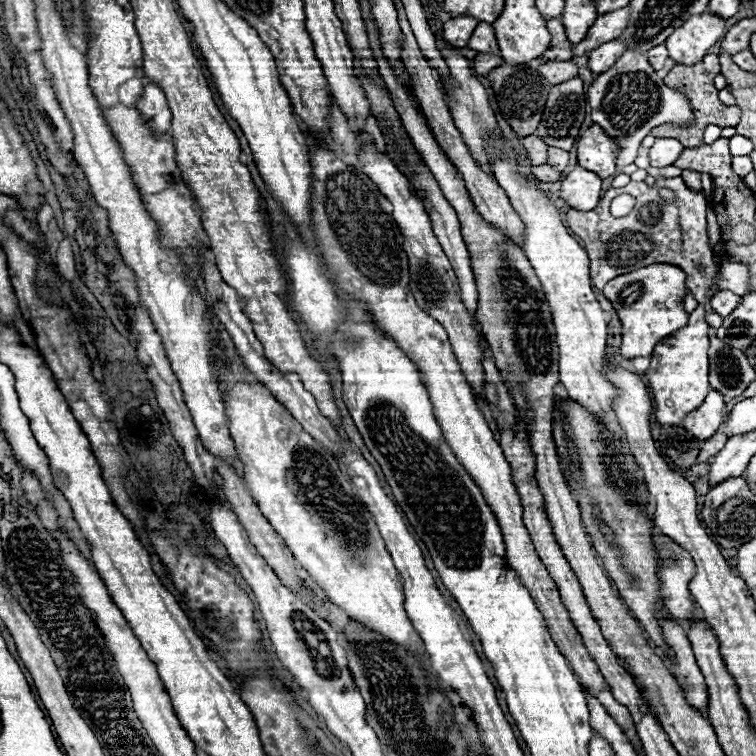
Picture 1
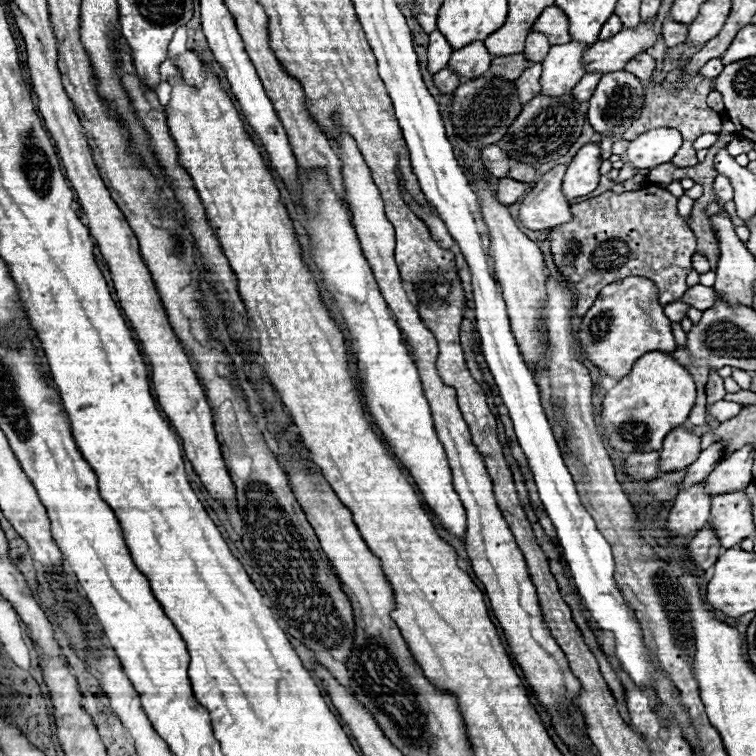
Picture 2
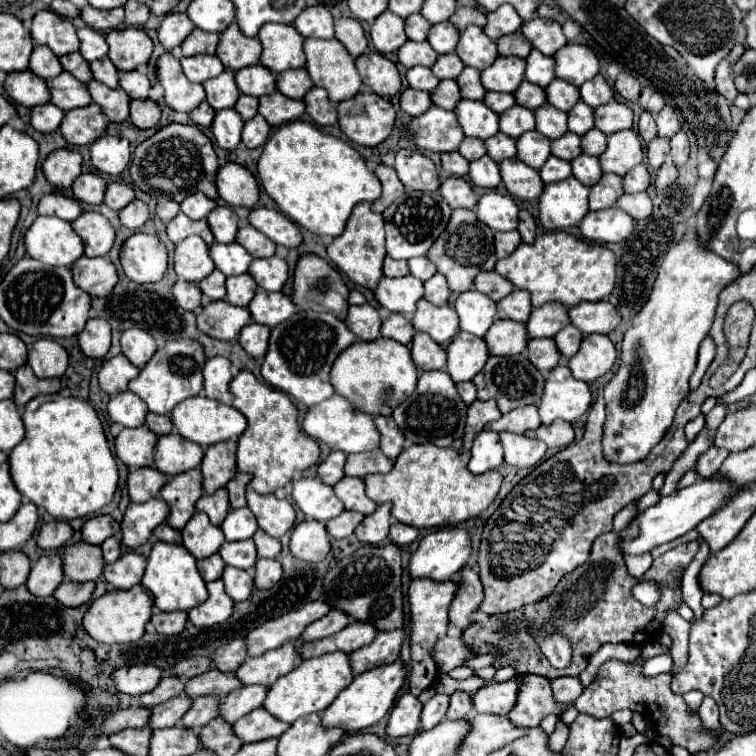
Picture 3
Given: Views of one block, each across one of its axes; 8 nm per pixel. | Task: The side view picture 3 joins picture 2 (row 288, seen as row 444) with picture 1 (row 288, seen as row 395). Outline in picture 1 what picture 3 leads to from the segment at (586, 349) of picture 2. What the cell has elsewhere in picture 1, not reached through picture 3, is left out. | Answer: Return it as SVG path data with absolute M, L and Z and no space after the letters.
M650 264L646 268L616 276L610 280L604 290L606 298L614 304L620 322L622 322L622 348L620 354L624 358L638 358L638 356L650 356L654 352L654 346L662 340L672 336L676 330L684 328L688 324L688 314L684 312L684 296L686 296L686 274L682 268L672 264Z

